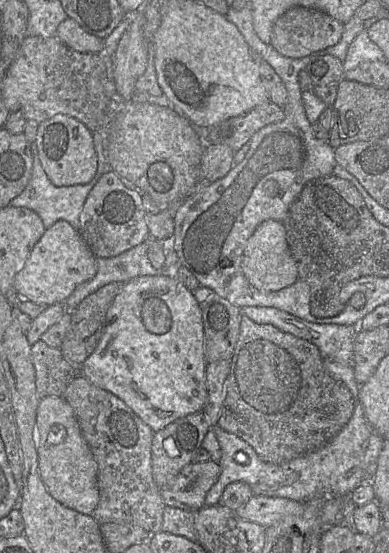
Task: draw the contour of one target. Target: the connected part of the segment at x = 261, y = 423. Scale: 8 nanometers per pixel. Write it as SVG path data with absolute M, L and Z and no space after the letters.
M241 316L220 428L247 442L262 461L283 464L330 442L349 422L354 408L350 390L327 371L314 344Z

